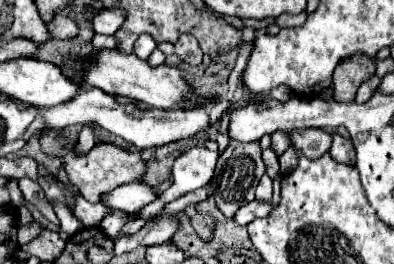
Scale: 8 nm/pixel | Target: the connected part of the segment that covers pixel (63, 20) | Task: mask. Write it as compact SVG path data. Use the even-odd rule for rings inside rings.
M56 16L56 20L52 20L52 24L48 24L48 30L52 32L54 38L62 38L62 40L78 36L78 26L68 16Z

